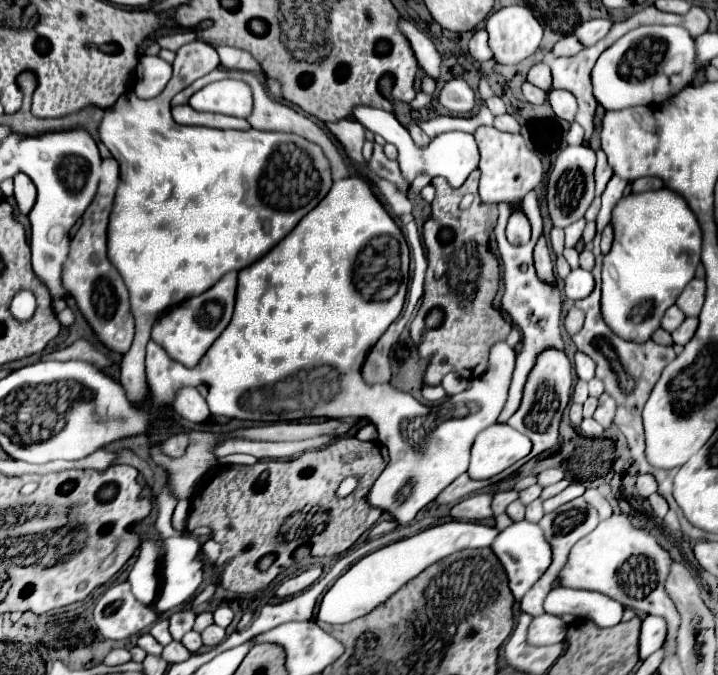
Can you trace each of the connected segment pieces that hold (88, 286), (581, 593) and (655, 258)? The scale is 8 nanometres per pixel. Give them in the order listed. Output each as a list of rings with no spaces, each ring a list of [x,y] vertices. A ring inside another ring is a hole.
[[[104,159],[102,161],[102,179],[98,193],[90,207],[86,209],[82,217],[82,225],[78,233],[72,239],[72,253],[70,261],[66,261],[64,269],[64,285],[76,299],[82,315],[96,331],[98,339],[112,351],[126,353],[126,349],[132,345],[134,339],[134,317],[130,311],[130,299],[128,289],[118,273],[118,269],[108,261],[106,255],[106,231],[108,231],[108,217],[112,211],[116,187],[118,187],[118,161],[116,159]]]
[[[558,585],[548,593],[544,601],[544,611],[552,615],[572,613],[580,619],[590,619],[599,627],[606,628],[622,621],[624,607],[602,593]]]
[[[672,189],[622,197],[612,213],[614,245],[602,267],[602,315],[626,341],[646,341],[660,327],[664,311],[694,279],[700,263],[702,229],[684,197]]]

